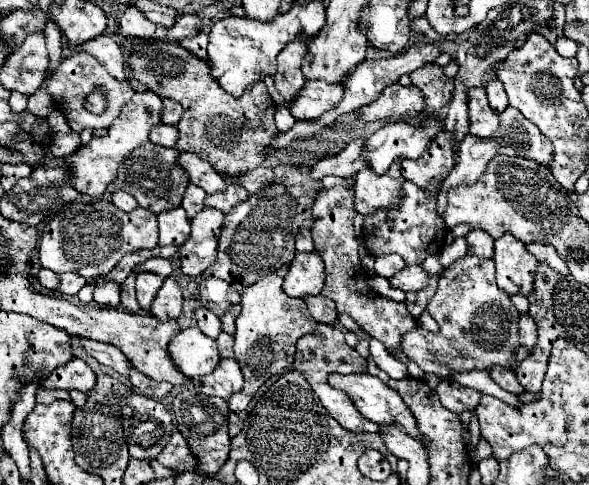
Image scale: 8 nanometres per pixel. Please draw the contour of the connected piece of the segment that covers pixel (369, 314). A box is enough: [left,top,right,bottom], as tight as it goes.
[313,186,417,348]

